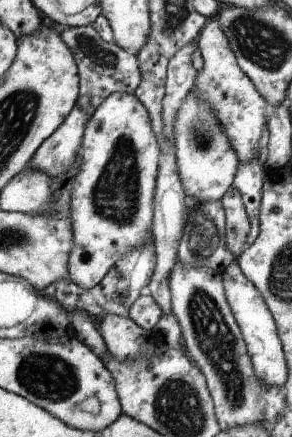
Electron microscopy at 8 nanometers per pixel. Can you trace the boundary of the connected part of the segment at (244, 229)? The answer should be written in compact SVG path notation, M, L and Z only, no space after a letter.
M231 186L220 202L226 215L226 248L234 255L237 262L249 243L250 221L242 195L236 187Z

